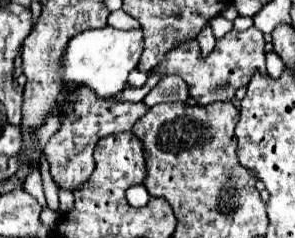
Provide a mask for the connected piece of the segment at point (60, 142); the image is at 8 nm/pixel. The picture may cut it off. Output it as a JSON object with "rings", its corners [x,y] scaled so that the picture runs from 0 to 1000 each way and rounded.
{"rings":[[[258,374],[258,408],[231,424],[217,408],[210,424],[210,475],[203,475],[203,542],[169,576],[163,609],[149,618],[149,651],[169,685],[169,735],[183,769],[203,794],[258,803],[264,777],[298,761],[312,735],[319,685],[312,685],[312,634],[325,618],[325,592],[346,576],[393,559],[393,550],[441,550],[447,525],[502,466],[488,433],[441,433],[441,424],[400,424],[386,408],[346,416],[312,391],[312,374]]]}

